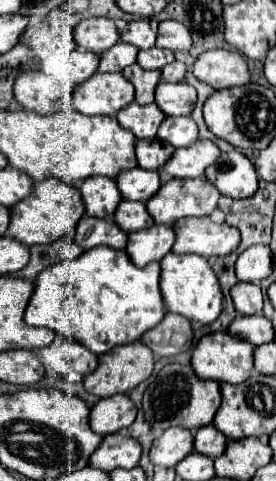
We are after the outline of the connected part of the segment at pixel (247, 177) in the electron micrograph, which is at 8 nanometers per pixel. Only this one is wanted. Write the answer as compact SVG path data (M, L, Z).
M239 151L221 153L215 165L205 169L205 179L213 183L221 195L231 199L251 197L259 185L253 163Z

